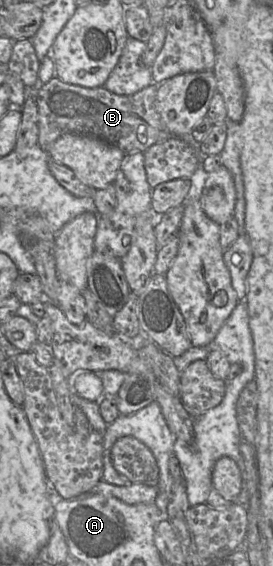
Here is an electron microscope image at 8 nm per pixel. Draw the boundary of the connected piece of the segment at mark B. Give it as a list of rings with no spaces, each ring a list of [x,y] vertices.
[[[55,76],[49,82],[40,84],[38,90],[38,145],[48,152],[59,137],[77,134],[99,138],[125,154],[144,153],[152,145],[175,137],[157,111],[156,94],[155,84],[132,95],[118,95],[103,86],[85,88],[65,83]]]

